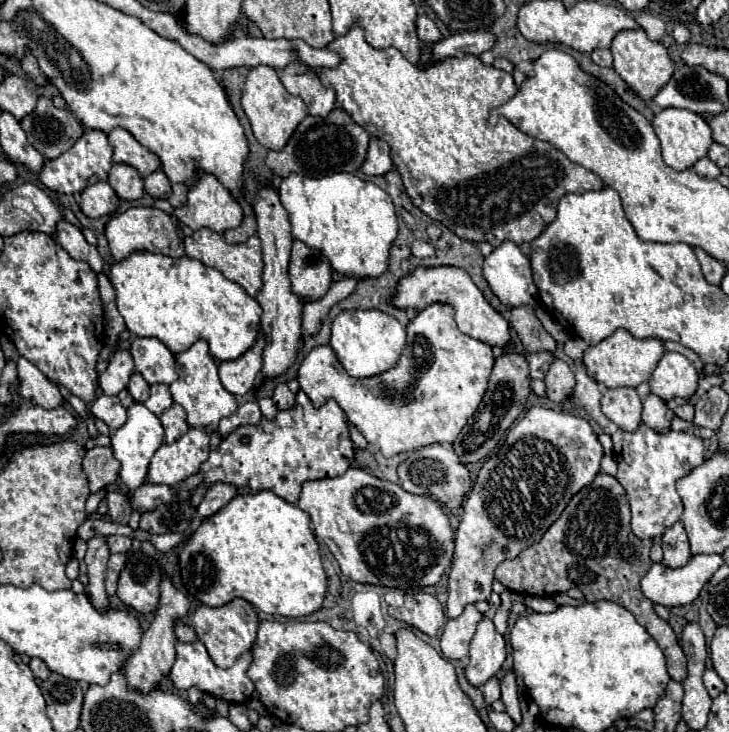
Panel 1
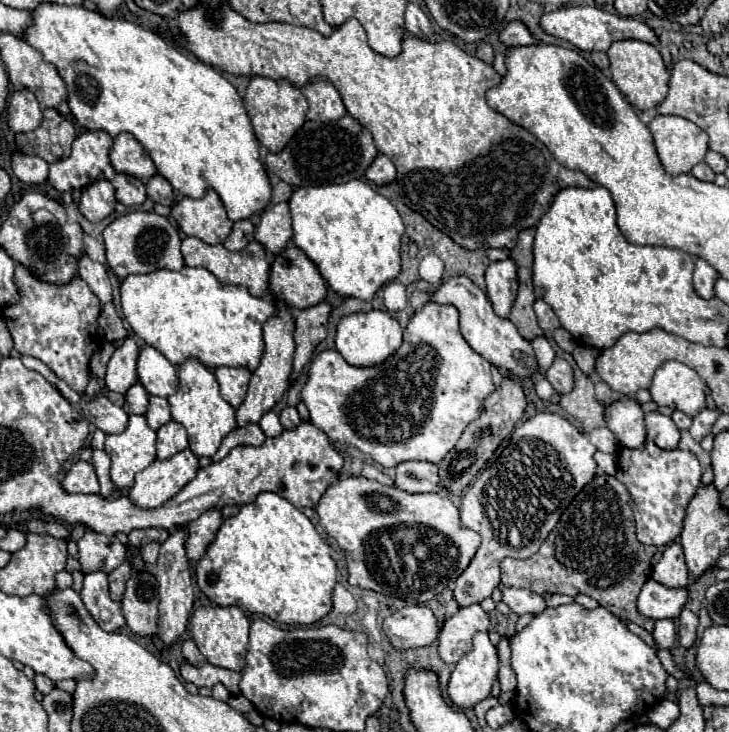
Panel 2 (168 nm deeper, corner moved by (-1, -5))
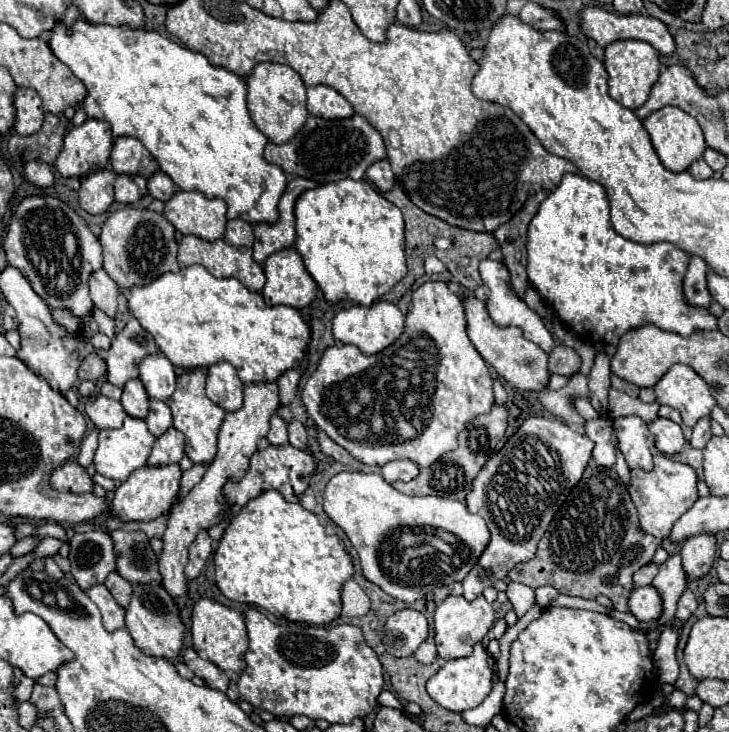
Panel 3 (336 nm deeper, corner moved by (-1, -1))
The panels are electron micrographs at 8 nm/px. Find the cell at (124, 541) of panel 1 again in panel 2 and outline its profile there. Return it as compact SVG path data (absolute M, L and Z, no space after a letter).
M86 530L86 534L78 540L78 562L80 572L106 572L110 574L126 560L126 546L116 536L96 534L94 530Z

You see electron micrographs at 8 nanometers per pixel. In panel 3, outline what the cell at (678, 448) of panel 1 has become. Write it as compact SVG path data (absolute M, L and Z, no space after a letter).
M654 452L654 468L652 470L630 470L630 496L638 510L640 526L646 534L652 534L656 538L668 538L674 522L690 510L690 506L698 500L696 490L696 470L684 462L672 460L662 452Z

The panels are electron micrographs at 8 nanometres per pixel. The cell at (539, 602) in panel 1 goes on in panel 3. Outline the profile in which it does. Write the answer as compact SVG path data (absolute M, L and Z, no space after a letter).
M510 582L508 584L508 590L506 590L506 596L508 600L512 602L518 618L522 618L534 604L536 604L536 594L530 586L524 586L524 584L518 584L518 582Z

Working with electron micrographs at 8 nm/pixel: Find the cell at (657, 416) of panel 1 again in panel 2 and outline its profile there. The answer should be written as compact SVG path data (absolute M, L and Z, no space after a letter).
M658 412L646 414L646 432L648 438L662 450L674 450L680 442L680 430L674 426L670 416L662 416Z

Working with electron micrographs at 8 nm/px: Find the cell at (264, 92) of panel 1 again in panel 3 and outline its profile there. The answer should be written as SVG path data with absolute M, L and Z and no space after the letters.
M262 62L258 64L252 74L248 76L248 110L258 126L258 130L272 142L282 144L288 142L306 122L308 110L306 110L306 86L298 72L294 72L286 64L272 64Z

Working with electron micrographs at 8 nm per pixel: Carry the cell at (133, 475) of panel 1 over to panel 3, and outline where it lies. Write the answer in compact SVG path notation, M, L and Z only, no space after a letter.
M128 416L124 420L122 428L118 428L118 430L100 430L98 442L100 444L98 444L98 450L96 450L96 456L94 456L96 470L106 478L112 478L116 482L124 482L136 468L142 468L146 464L156 438L150 434L144 420Z

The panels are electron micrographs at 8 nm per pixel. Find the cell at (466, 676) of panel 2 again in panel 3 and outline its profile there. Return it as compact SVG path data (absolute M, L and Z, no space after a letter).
M478 642L474 646L474 652L466 658L456 658L456 660L448 660L426 684L428 694L444 708L452 710L452 712L464 712L470 708L476 708L478 704L482 704L482 700L490 694L492 690L492 668L488 664L488 656L490 652L482 646L482 642Z

